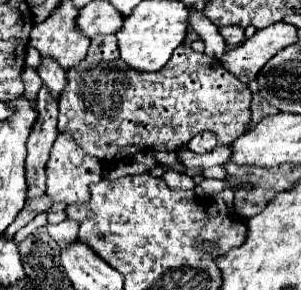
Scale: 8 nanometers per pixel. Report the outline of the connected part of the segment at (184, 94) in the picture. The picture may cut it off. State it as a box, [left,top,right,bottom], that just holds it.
[58,36,252,162]

